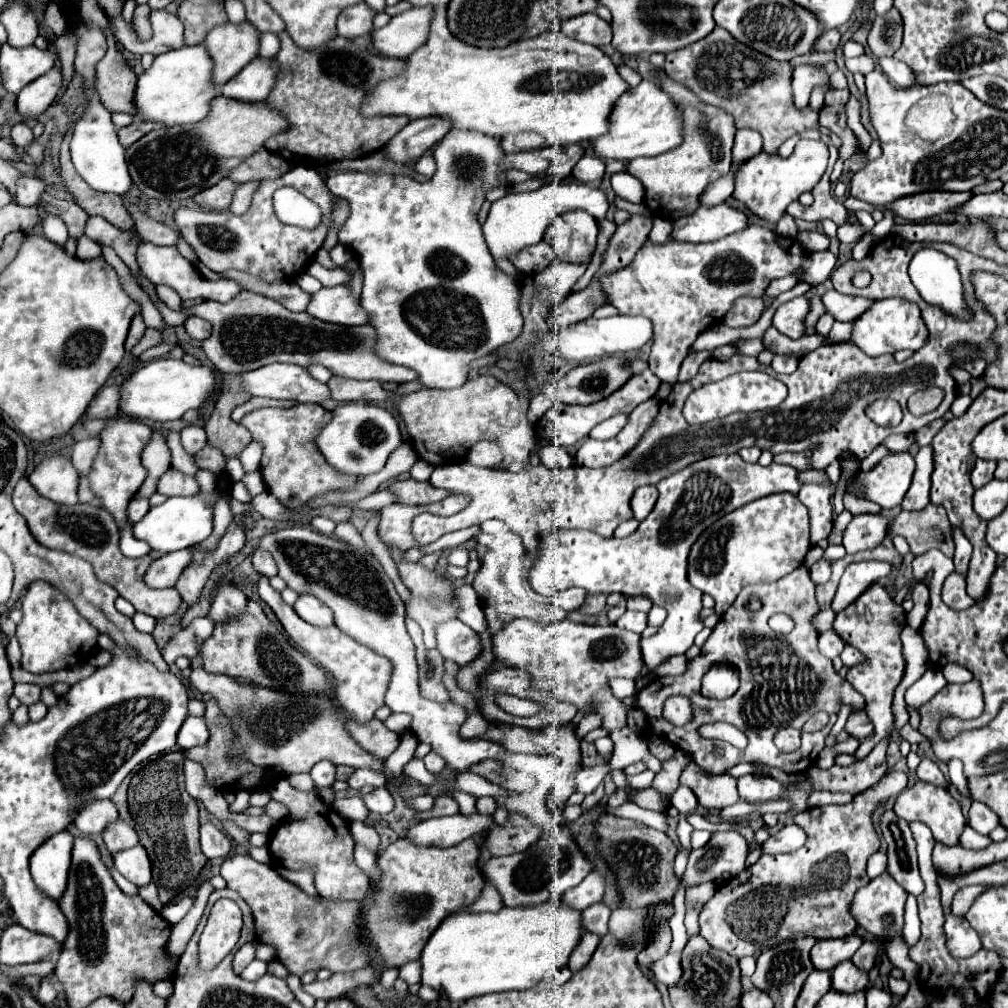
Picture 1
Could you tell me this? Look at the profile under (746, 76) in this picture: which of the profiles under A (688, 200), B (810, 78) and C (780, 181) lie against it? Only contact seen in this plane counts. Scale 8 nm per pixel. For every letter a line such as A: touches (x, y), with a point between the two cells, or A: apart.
A: touches (700, 99)
B: touches (791, 92)
C: touches (770, 153)

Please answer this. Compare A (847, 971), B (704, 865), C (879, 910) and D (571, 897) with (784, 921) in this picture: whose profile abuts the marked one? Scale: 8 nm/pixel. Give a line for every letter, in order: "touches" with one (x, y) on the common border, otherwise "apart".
A: apart
B: touches (737, 873)
C: touches (851, 904)
D: apart

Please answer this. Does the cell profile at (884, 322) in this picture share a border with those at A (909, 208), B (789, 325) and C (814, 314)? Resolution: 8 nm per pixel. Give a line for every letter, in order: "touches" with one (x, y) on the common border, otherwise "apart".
A: apart
B: apart
C: apart

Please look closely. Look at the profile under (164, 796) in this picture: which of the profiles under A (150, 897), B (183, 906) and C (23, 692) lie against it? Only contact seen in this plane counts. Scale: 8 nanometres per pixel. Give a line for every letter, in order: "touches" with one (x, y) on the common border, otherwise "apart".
A: touches (157, 892)
B: touches (171, 901)
C: apart

